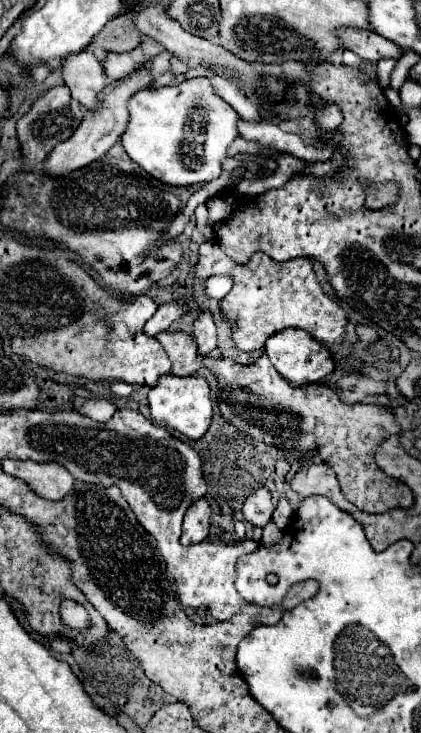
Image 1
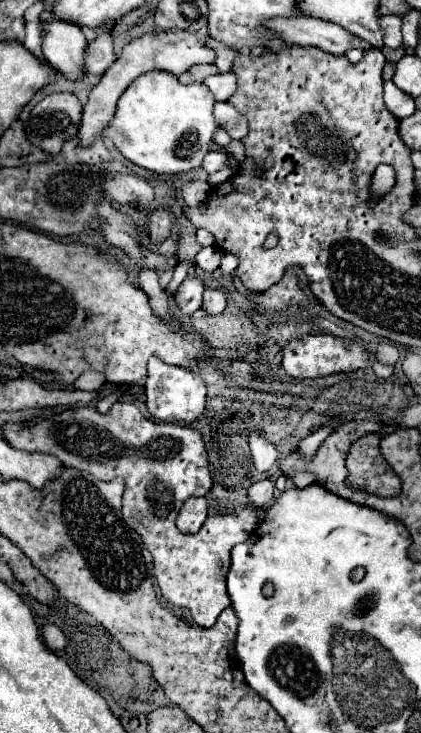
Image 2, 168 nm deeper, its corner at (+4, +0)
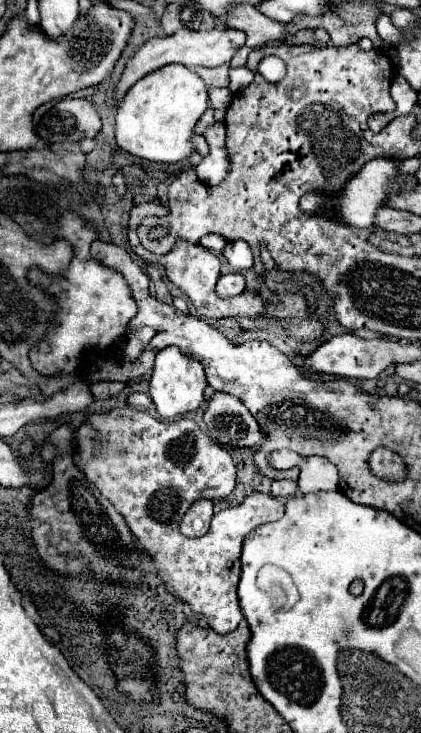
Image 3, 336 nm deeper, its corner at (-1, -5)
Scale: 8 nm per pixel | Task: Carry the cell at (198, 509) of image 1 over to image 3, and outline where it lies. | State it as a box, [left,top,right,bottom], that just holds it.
[181,500,213,538]

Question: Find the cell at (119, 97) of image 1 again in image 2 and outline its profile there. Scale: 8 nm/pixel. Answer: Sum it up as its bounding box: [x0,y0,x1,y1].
[80,29,216,145]

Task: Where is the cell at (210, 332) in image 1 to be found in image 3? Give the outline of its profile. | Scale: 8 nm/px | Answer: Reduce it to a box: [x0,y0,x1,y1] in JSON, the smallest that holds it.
[217,272,245,298]

